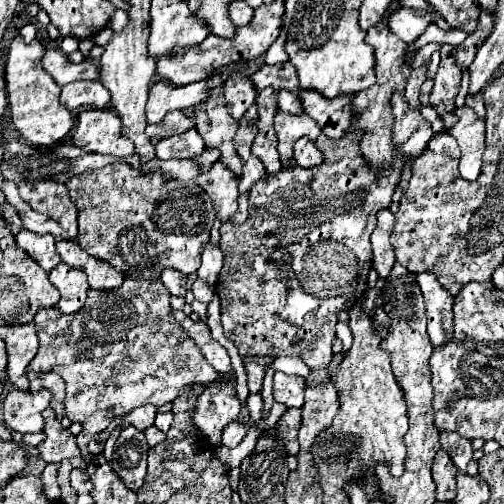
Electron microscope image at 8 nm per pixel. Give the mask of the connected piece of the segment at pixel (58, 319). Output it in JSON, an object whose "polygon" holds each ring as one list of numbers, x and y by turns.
{"polygon":[[125,279,123,285,113,291,89,291,83,309,73,315,61,315,57,307,49,307,41,309,33,317,39,335,39,351,28,366,29,390,34,393,42,388,41,381,37,377,39,371,55,371,65,379,67,417,83,425,83,431,75,437,75,441,79,445,82,457,87,458,84,459,86,463,90,463,89,460,92,458,87,450,89,441,93,439,93,435,107,429,115,415,127,415,131,409,147,403,157,407,171,403,185,385,209,385,219,379,219,373,205,361,199,347,171,317,169,297,171,293,165,289,165,285,159,279,151,281]]}

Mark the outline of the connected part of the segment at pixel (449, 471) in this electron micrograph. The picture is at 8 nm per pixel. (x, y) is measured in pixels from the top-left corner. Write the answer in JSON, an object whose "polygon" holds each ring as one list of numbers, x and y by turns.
{"polygon":[[439,449,435,453,431,473,433,473,433,481,437,485,437,501,453,501,455,499,455,473,457,473,457,469,443,449]]}

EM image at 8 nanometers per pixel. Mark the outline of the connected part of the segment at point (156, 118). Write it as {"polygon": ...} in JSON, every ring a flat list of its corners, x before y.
{"polygon":[[157,81,149,89,149,99,145,107,147,123,159,123,169,111,181,107,197,107,211,97,211,87,207,81,195,81,189,85,169,85,169,81]]}

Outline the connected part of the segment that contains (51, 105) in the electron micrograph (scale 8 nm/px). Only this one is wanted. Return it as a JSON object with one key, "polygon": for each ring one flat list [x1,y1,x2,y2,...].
{"polygon":[[15,37,9,45,5,61,5,81,7,81,7,101,11,109,11,121,15,129,35,147,49,147,63,139,73,127,73,115,61,105,59,93,61,87,43,71,41,67,43,45,33,39,29,45,23,43,23,37]]}

